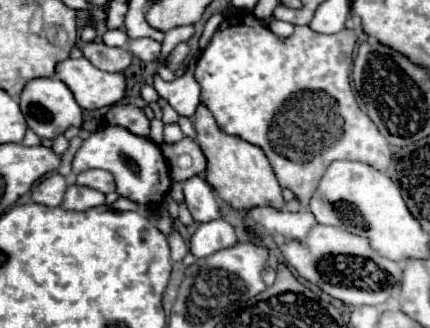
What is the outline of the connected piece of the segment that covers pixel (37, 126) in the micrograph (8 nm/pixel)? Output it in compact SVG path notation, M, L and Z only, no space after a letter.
M48 78L30 80L20 94L20 108L22 108L22 114L28 122L28 126L40 138L48 138L48 140L54 140L66 128L77 127L93 133L99 127L98 122L97 124L89 124L88 121L82 120L82 108L74 100L74 94L70 92L70 88L60 80L48 80Z

